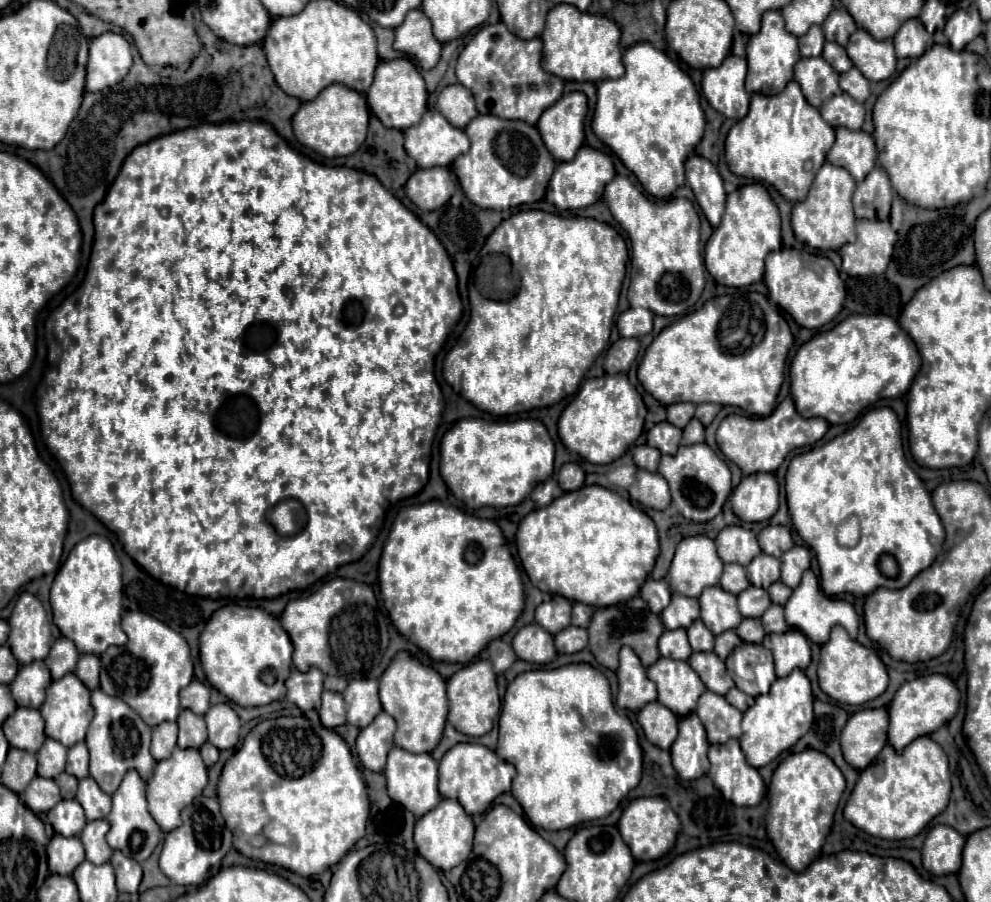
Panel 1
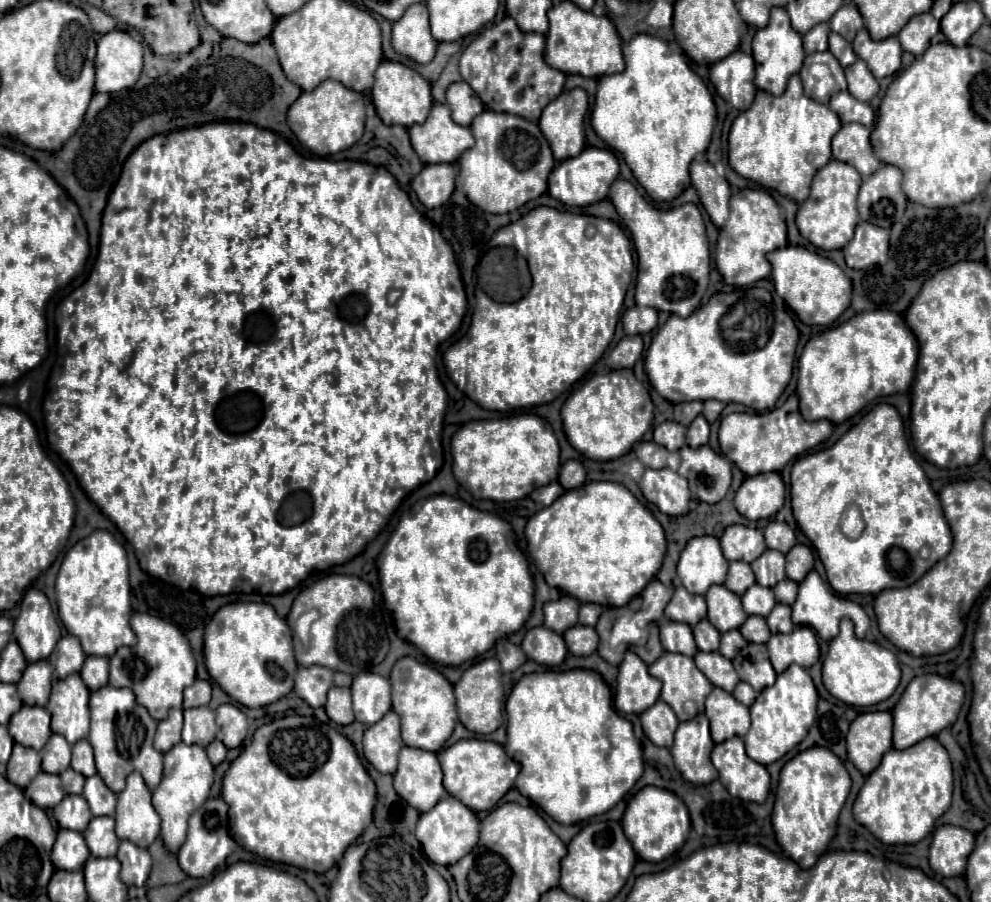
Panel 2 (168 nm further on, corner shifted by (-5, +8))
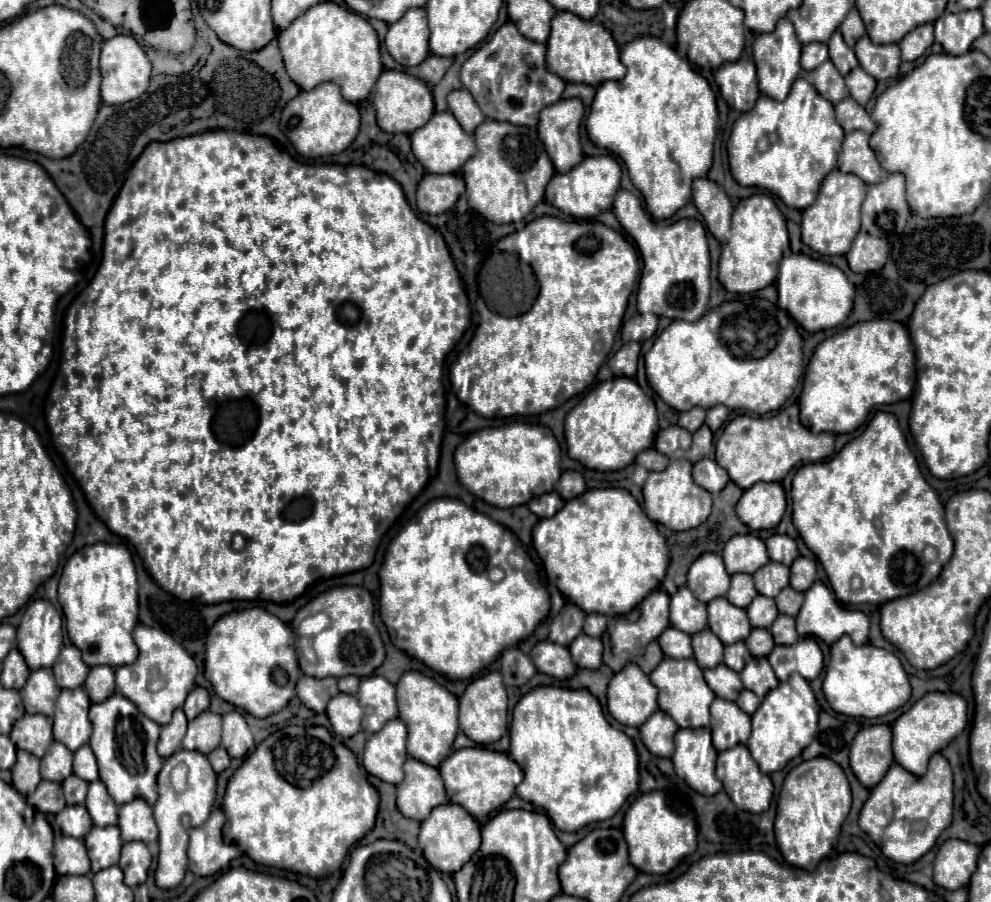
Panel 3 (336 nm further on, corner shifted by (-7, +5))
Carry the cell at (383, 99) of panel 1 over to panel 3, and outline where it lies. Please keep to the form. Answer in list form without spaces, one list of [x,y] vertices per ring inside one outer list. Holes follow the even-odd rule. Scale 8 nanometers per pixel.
[[[384,70],[376,82],[376,90],[371,96],[372,105],[376,108],[376,118],[378,126],[384,132],[404,132],[412,134],[428,118],[434,114],[434,100],[432,100],[432,90],[426,82],[422,82],[416,76],[410,76],[406,72],[396,72],[396,70]]]

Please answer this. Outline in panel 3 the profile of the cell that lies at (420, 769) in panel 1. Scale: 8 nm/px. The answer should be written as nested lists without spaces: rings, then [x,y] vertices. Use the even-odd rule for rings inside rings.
[[[408,758],[404,764],[406,778],[398,784],[396,806],[404,818],[422,822],[436,806],[448,802],[440,772],[428,764]]]

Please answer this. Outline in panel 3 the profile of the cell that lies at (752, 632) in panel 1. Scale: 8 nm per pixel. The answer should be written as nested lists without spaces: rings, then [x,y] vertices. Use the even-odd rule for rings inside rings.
[[[754,628],[752,634],[744,640],[744,644],[748,646],[750,654],[752,656],[758,656],[758,658],[764,658],[772,652],[774,648],[774,640],[772,640],[772,634],[764,628]]]

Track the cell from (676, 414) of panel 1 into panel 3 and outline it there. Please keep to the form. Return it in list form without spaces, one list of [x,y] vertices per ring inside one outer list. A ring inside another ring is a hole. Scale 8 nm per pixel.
[[[692,408],[692,410],[680,414],[678,424],[682,428],[686,428],[688,432],[696,432],[704,424],[704,418],[706,418],[706,410],[704,408]]]

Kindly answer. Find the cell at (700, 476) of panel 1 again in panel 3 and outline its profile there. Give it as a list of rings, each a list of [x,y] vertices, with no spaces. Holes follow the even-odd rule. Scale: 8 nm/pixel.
[[[704,458],[704,460],[700,460],[700,462],[696,462],[694,464],[694,472],[692,472],[692,476],[694,476],[694,482],[698,484],[698,486],[702,486],[702,488],[706,488],[710,494],[718,494],[726,484],[728,484],[728,472],[722,468],[722,466],[718,466],[718,462],[716,460],[710,460],[710,458]]]

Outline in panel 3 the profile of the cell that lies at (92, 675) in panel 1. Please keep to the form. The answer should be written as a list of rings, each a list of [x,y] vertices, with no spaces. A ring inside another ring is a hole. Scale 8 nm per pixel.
[[[110,666],[90,668],[90,674],[84,682],[84,690],[88,690],[88,696],[92,698],[92,702],[104,702],[104,698],[110,698],[116,690],[114,670]]]

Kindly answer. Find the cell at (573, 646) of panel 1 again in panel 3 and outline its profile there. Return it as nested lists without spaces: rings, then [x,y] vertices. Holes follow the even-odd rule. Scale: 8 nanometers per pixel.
[[[580,634],[570,646],[568,646],[572,660],[578,668],[598,670],[602,664],[602,642],[600,638],[592,638],[588,634]]]

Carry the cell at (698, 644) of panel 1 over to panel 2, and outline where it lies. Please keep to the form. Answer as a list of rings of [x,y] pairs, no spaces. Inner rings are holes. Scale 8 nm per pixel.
[[[702,619],[702,623],[694,625],[692,631],[694,631],[694,639],[700,651],[718,651],[720,631],[708,619]]]

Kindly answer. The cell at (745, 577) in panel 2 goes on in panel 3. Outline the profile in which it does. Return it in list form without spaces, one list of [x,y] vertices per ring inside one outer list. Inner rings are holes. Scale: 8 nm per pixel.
[[[734,574],[726,598],[728,598],[728,602],[732,602],[734,606],[746,608],[748,602],[752,602],[752,598],[756,598],[756,594],[758,594],[758,592],[756,592],[756,588],[754,588],[754,582],[752,582],[752,576],[750,576],[750,574]]]

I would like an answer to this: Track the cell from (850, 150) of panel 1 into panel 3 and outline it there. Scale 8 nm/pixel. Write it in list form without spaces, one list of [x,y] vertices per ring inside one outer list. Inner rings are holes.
[[[860,130],[846,134],[842,152],[838,156],[838,168],[842,172],[856,174],[866,184],[878,184],[882,180],[882,168],[876,160],[876,154],[868,146],[868,134]]]

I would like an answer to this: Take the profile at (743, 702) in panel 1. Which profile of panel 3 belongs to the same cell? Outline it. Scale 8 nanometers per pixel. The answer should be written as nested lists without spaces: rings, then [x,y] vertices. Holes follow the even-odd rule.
[[[742,690],[740,692],[740,698],[736,700],[736,704],[746,712],[746,714],[754,714],[756,708],[760,706],[760,700],[756,694],[752,694],[750,690]]]

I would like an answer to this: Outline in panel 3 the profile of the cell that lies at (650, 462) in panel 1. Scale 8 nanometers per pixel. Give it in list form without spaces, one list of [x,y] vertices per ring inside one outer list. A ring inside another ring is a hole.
[[[644,450],[644,452],[638,454],[636,462],[640,466],[644,466],[646,470],[654,470],[656,472],[656,470],[664,470],[664,466],[668,466],[670,458],[660,454],[660,452],[656,452],[656,450]]]

